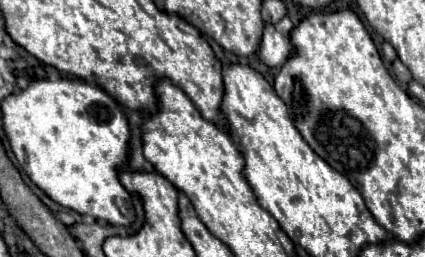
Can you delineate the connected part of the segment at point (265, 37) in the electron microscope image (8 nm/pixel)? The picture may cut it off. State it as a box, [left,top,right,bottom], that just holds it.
[260,16,292,68]

